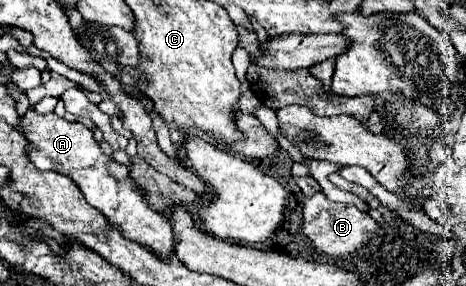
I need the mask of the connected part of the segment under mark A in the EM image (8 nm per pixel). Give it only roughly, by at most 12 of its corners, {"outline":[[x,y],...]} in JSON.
{"outline":[[31,105],[37,169],[69,175],[125,237],[173,253],[167,217],[85,125]]}

